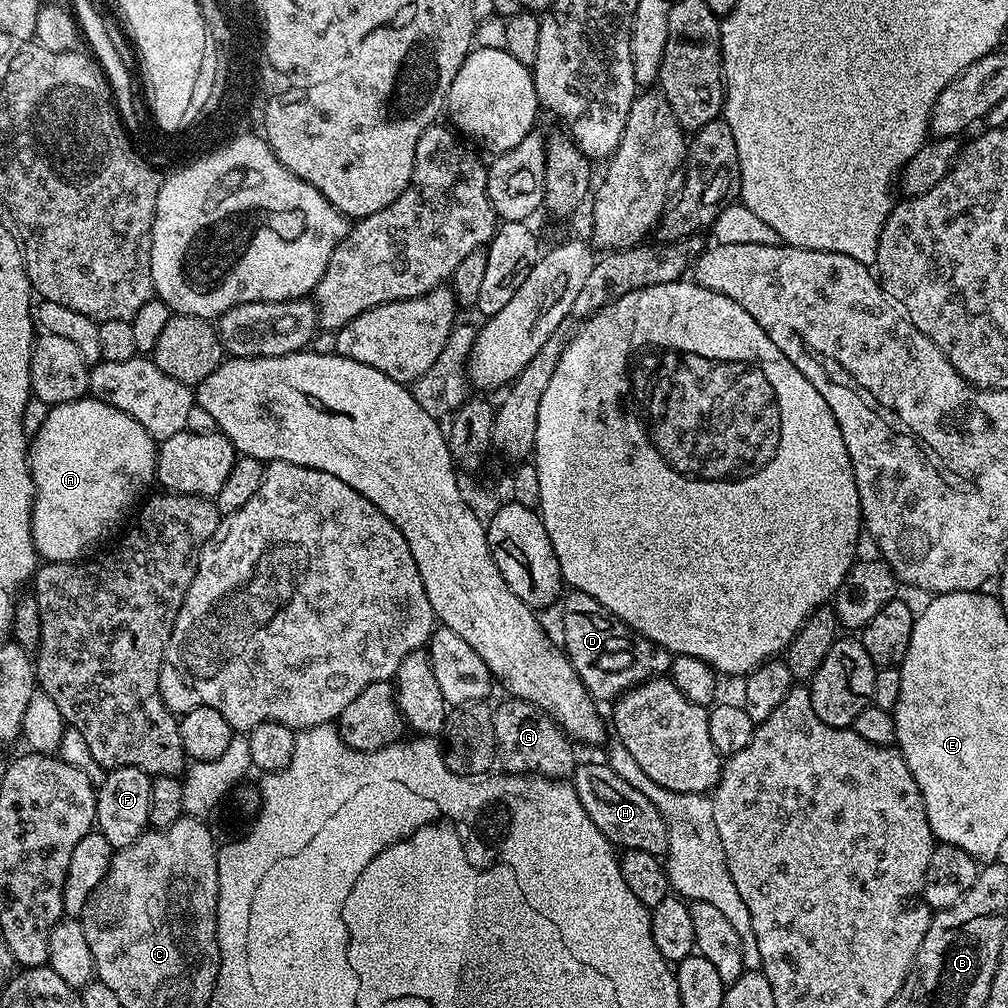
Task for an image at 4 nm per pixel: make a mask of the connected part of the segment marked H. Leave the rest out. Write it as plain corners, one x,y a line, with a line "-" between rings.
579,763
572,775
572,785
590,816
605,837
614,846
624,850
638,849
663,857
669,848
669,828
665,818
644,794
643,789
634,788
606,764

